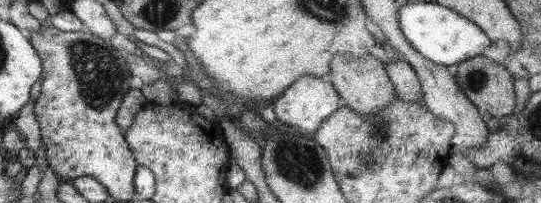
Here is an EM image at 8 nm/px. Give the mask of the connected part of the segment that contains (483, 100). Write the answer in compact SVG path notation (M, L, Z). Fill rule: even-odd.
M483 53L471 59L456 63L455 82L457 88L465 95L465 98L473 104L480 115L491 114L495 118L503 119L512 114L515 105L515 88L513 77L501 64L490 60Z

